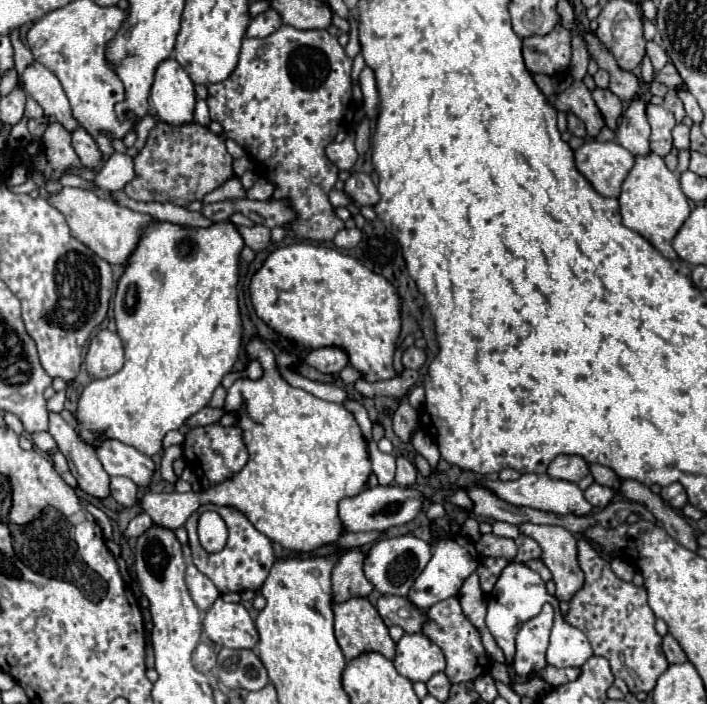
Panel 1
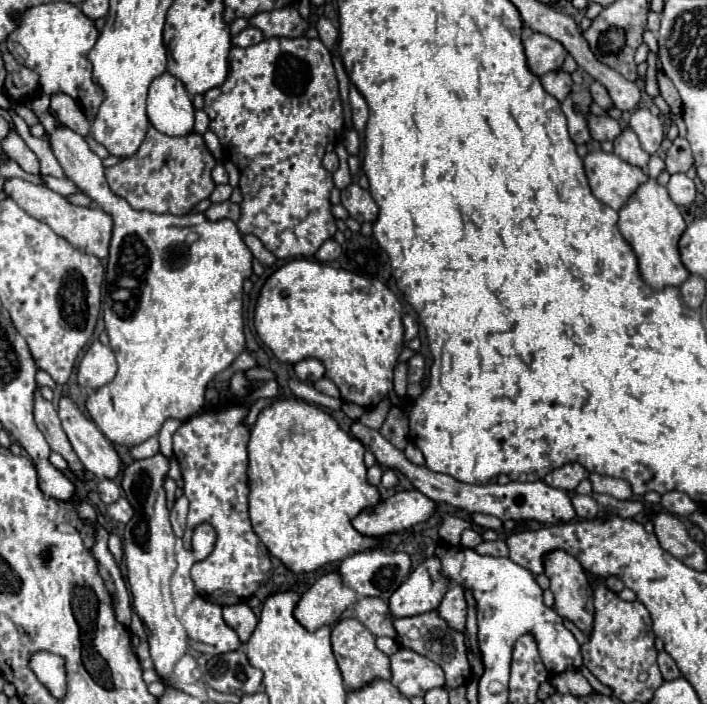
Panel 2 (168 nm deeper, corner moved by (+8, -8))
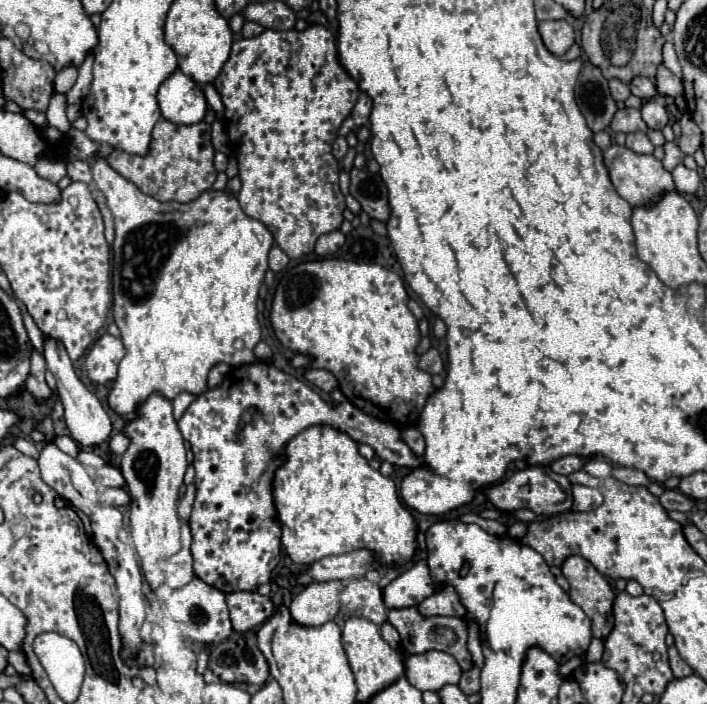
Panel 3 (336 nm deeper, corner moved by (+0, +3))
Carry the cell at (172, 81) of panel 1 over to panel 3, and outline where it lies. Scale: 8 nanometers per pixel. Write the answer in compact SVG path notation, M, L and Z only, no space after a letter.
M176 70L158 90L160 112L174 124L196 124L208 112L202 86Z

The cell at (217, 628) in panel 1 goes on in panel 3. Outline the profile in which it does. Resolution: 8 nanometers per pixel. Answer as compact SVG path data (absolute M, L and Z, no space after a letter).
M194 578L190 584L174 590L164 600L164 610L170 618L174 618L178 622L184 636L190 638L192 642L212 644L212 642L222 642L232 634L232 624L230 624L230 618L228 618L224 594L220 590L216 590L214 586L202 582L200 578Z

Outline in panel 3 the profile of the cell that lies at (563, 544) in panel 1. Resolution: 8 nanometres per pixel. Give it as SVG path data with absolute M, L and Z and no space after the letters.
M570 556L562 564L562 574L570 584L570 600L578 604L592 620L592 632L604 640L612 632L610 616L614 604L614 590L608 580L582 556Z

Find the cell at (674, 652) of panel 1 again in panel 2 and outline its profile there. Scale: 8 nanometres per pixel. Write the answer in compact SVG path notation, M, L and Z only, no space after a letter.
M660 651L660 653L658 653L658 667L660 667L660 673L662 673L662 677L664 677L666 681L680 677L680 671L678 671L674 659L672 659L666 651Z

